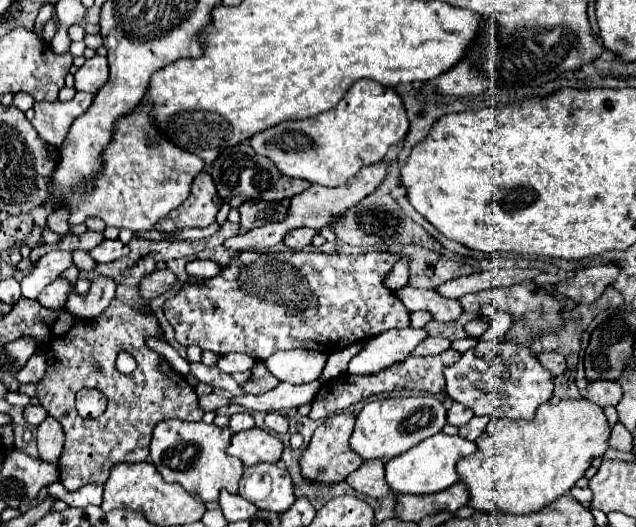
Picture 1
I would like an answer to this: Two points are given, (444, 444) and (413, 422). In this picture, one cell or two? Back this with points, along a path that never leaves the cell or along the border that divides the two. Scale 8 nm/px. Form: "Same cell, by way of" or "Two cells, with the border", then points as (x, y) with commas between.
Two cells, with the border (385, 462), (405, 453), (408, 449), (412, 449), (412, 447), (416, 447), (416, 445), (428, 440), (436, 435), (436, 433), (442, 432)

